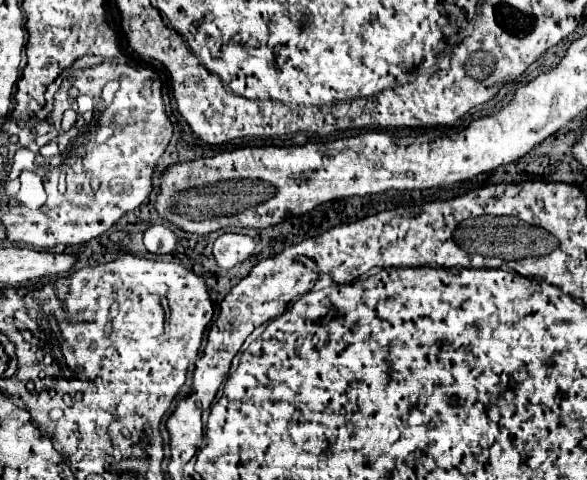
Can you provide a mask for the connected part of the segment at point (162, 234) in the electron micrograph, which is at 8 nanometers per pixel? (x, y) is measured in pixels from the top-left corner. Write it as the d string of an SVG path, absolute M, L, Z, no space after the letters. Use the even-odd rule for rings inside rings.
M154 224L144 232L144 246L152 254L170 254L176 248L176 242L176 234L164 224Z

